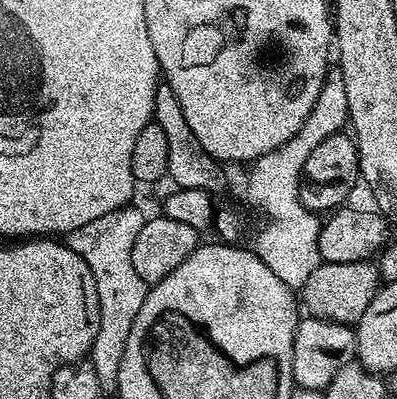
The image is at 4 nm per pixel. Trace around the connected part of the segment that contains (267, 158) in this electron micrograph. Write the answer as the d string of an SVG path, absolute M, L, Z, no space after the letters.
M332 67L329 68L328 75L324 78L324 86L306 119L306 123L302 123L302 127L294 135L294 139L290 139L274 151L264 153L257 161L251 162L249 168L252 170L248 173L248 201L252 205L257 205L264 212L265 219L268 220L264 225L264 230L256 237L254 251L260 256L262 263L266 263L266 267L270 267L270 271L274 271L274 275L278 275L278 279L282 279L294 291L303 290L306 279L310 279L310 275L314 275L316 268L322 264L320 259L321 218L300 201L304 164L324 139L341 132L348 124L346 83L342 79L340 68Z

